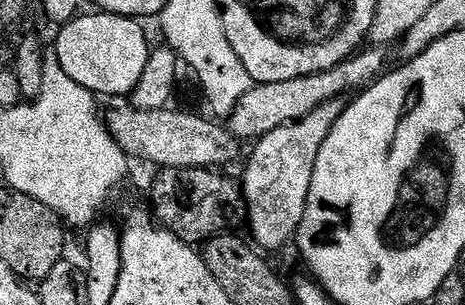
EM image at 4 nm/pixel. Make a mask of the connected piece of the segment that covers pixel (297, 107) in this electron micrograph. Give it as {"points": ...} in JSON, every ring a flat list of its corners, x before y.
{"points":[[365,47,354,56,346,57,344,61,337,63,337,67,320,73,285,79,285,83,252,84,251,89,245,91,245,95,241,95,241,103,237,103,231,116,226,118,226,127,240,143,259,141,265,135,269,135,269,131,292,125,294,121,305,119,305,115,317,111,317,107,340,100,344,96,342,93,354,94,360,87,374,82,388,68,387,57,383,53,386,52,382,48]]}

